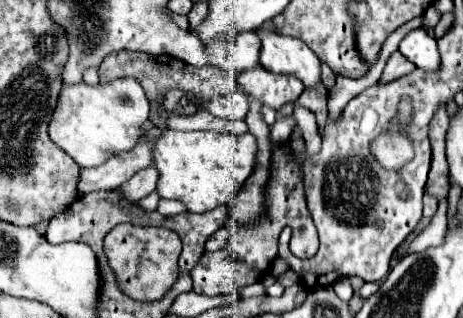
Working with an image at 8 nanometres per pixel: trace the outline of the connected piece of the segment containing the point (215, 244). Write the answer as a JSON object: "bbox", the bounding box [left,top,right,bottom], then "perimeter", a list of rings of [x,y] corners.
{"bbox":[205,227,229,251],"perimeter":[[[221,227],[213,237],[209,237],[209,241],[205,243],[205,251],[215,251],[215,249],[221,249],[229,239],[229,231],[227,227]]]}

